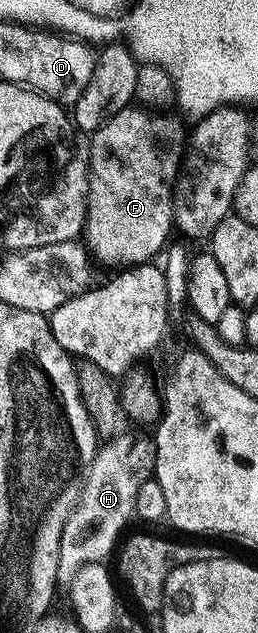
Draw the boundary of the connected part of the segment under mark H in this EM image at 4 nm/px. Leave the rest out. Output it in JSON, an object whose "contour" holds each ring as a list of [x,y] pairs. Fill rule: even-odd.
{"contour":[[[122,433],[102,446],[89,460],[88,475],[79,484],[76,504],[64,523],[58,552],[63,570],[77,571],[84,565],[105,562],[105,557],[115,552],[123,536],[122,528],[135,514],[136,491],[154,470],[155,443],[149,436],[134,440],[132,436]]]}

